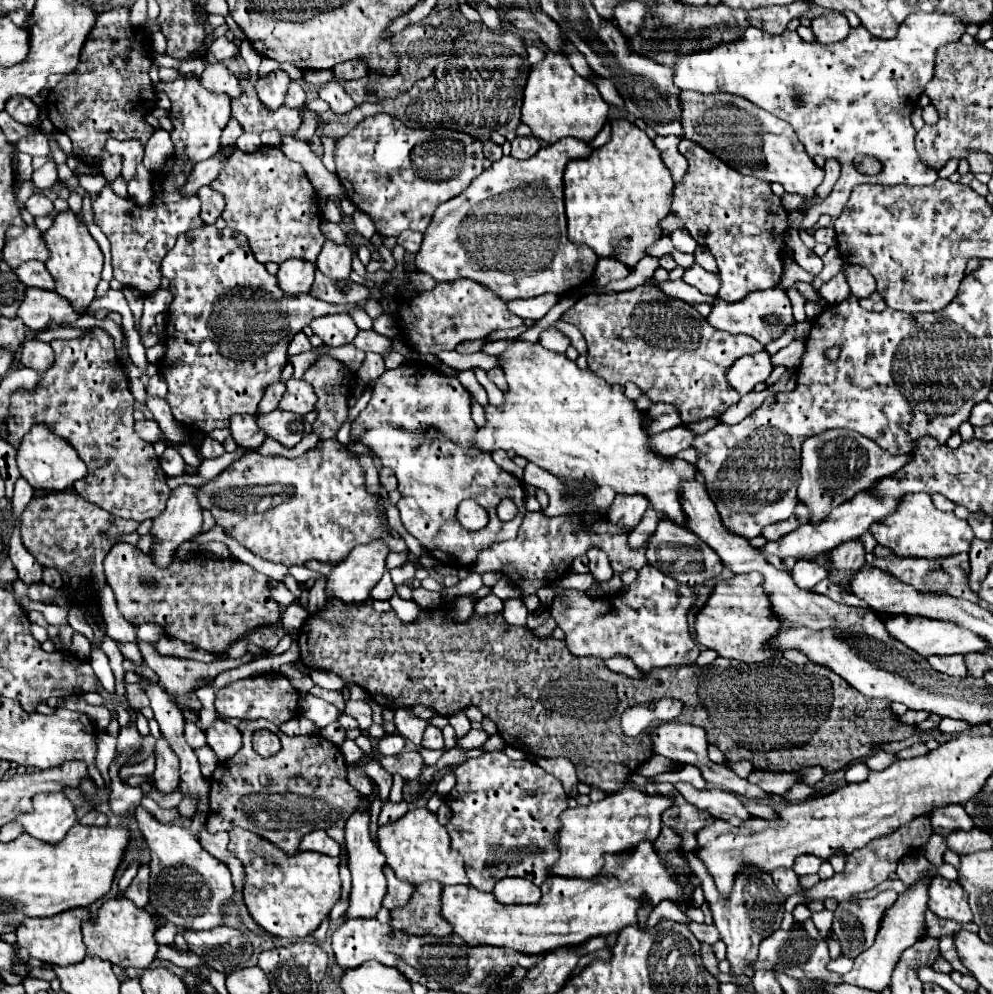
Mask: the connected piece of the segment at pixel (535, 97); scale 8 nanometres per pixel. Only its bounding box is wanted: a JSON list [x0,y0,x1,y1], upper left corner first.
[520,51,608,143]

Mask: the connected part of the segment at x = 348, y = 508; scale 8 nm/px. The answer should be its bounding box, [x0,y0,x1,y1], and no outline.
[198,437,406,567]

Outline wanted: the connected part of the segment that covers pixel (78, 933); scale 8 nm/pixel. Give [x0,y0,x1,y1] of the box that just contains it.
[16,907,92,965]

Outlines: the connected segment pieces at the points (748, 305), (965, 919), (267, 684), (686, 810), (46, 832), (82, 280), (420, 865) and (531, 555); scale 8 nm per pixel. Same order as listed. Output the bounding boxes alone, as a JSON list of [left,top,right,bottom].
[[708,287,794,345],[928,875,972,923],[214,673,298,721],[662,791,716,851],[20,793,76,843],[44,211,104,315],[378,809,470,885],[472,505,648,593]]

